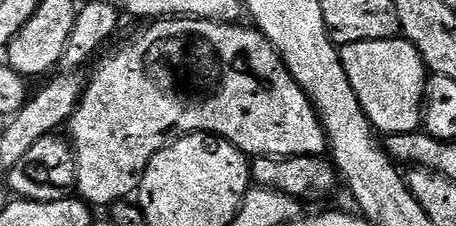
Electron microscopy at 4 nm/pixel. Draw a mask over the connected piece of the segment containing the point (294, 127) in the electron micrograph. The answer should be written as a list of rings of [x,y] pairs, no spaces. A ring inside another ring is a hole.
[[[159,18],[154,21],[155,24],[147,33],[143,40],[139,40],[135,45],[127,44],[124,48],[116,50],[112,56],[107,56],[99,64],[99,69],[92,74],[91,80],[86,81],[85,87],[80,95],[79,103],[75,105],[75,113],[70,118],[69,129],[71,128],[70,143],[73,145],[75,154],[75,184],[79,188],[78,195],[82,197],[87,204],[97,206],[104,204],[110,206],[115,201],[126,201],[128,197],[136,191],[137,174],[142,173],[147,163],[153,159],[162,148],[167,147],[169,135],[167,132],[178,133],[182,130],[184,133],[206,132],[213,136],[219,136],[222,140],[228,140],[232,146],[239,148],[248,157],[274,156],[282,158],[285,156],[318,156],[325,148],[325,133],[316,119],[317,113],[311,106],[311,101],[297,86],[297,82],[289,74],[289,70],[283,65],[283,60],[275,53],[275,47],[270,44],[262,32],[254,27],[242,28],[242,23],[218,24],[215,20],[193,20],[190,18]],[[283,116],[295,116],[283,128]]]

